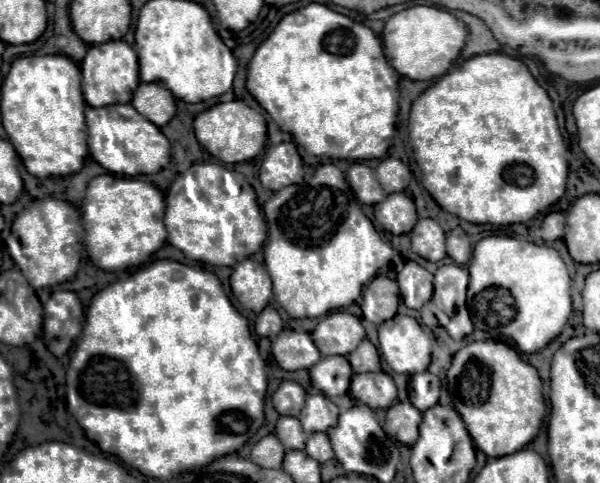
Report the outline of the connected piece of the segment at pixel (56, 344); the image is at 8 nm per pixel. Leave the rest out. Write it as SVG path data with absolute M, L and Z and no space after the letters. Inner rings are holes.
M63 289L52 292L43 306L43 338L54 357L66 355L73 346L81 333L84 314L75 292Z

